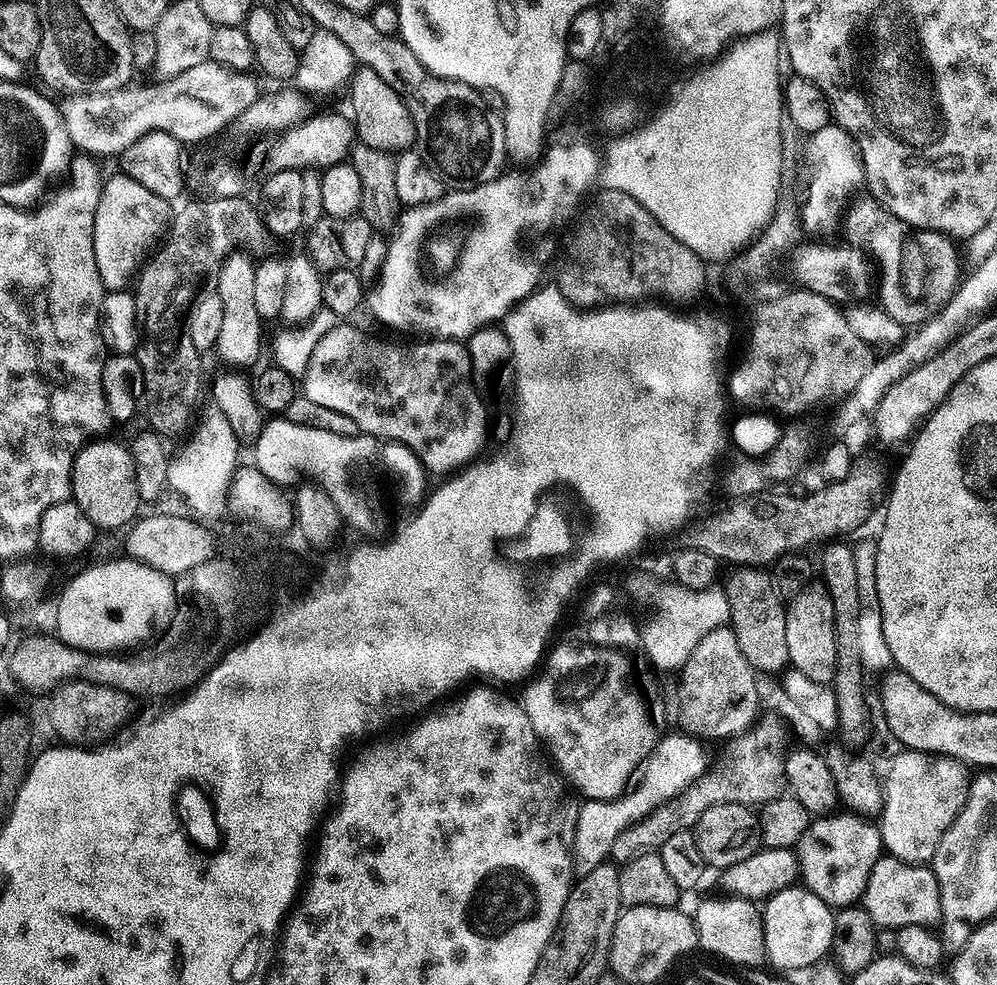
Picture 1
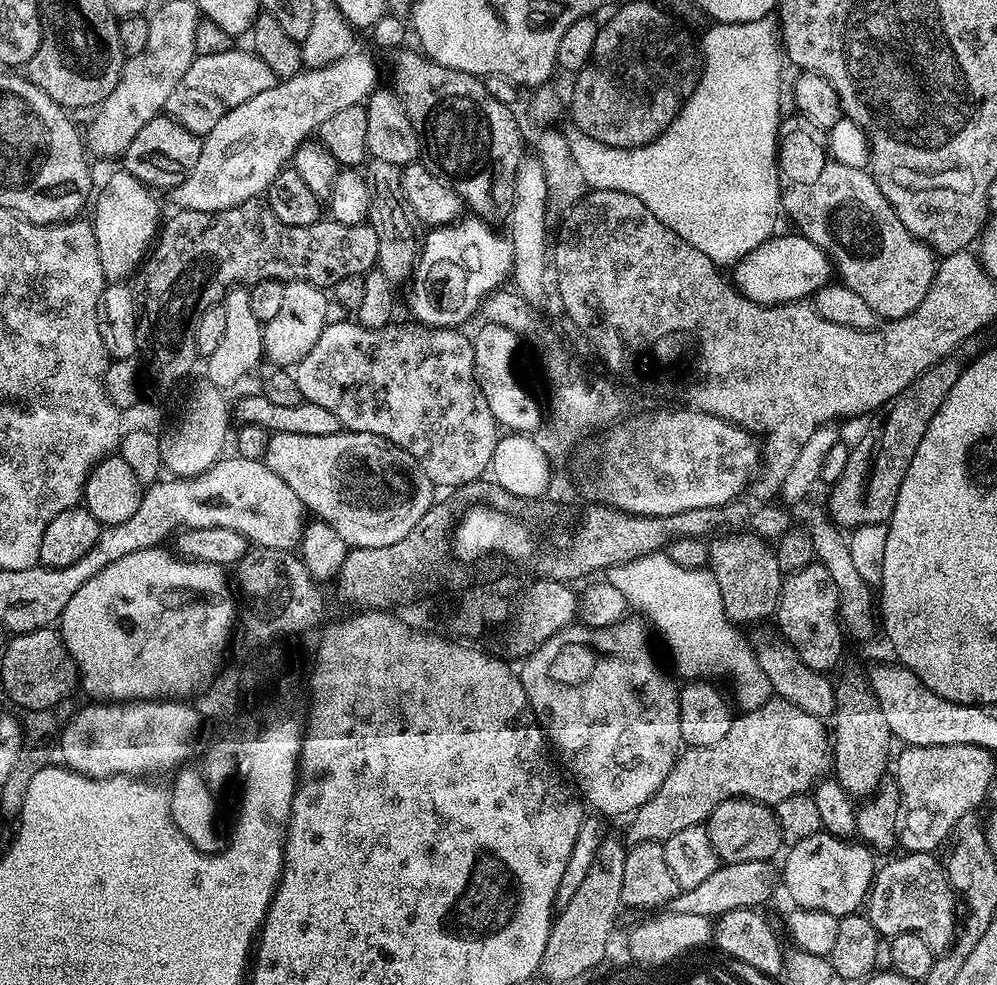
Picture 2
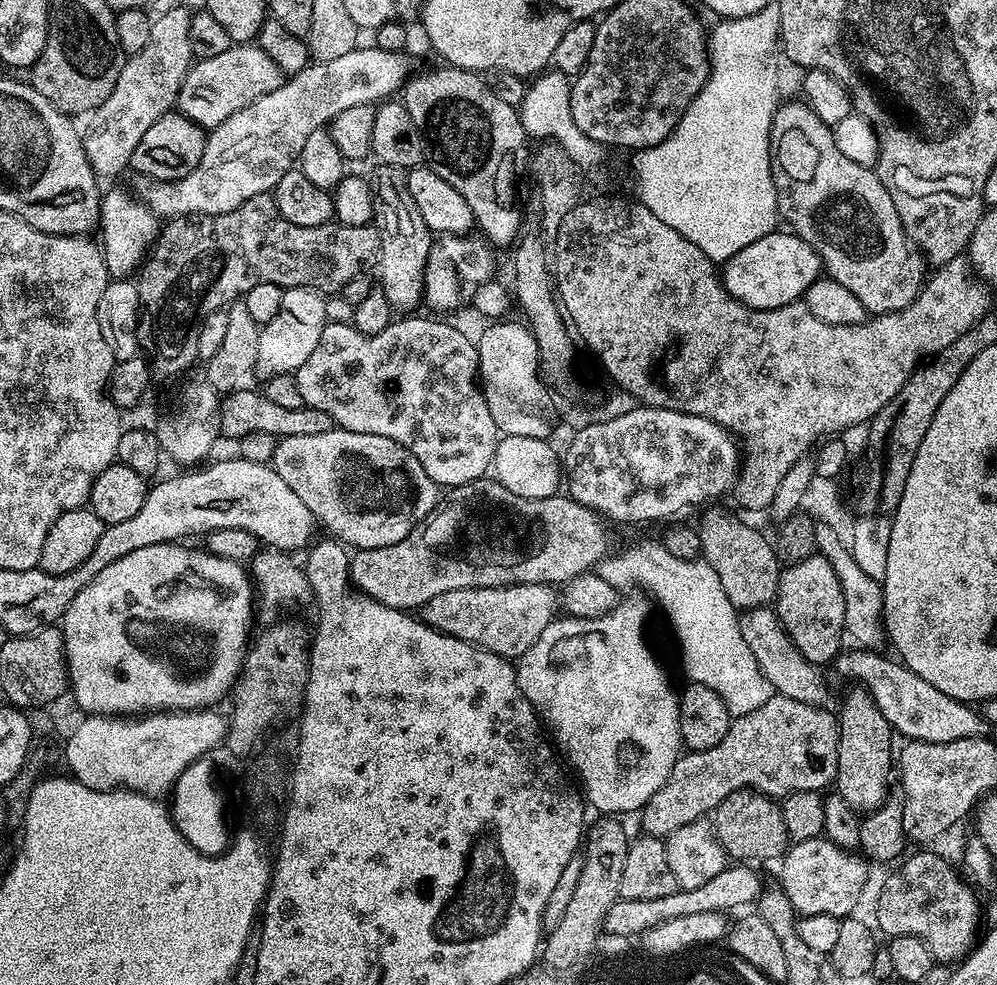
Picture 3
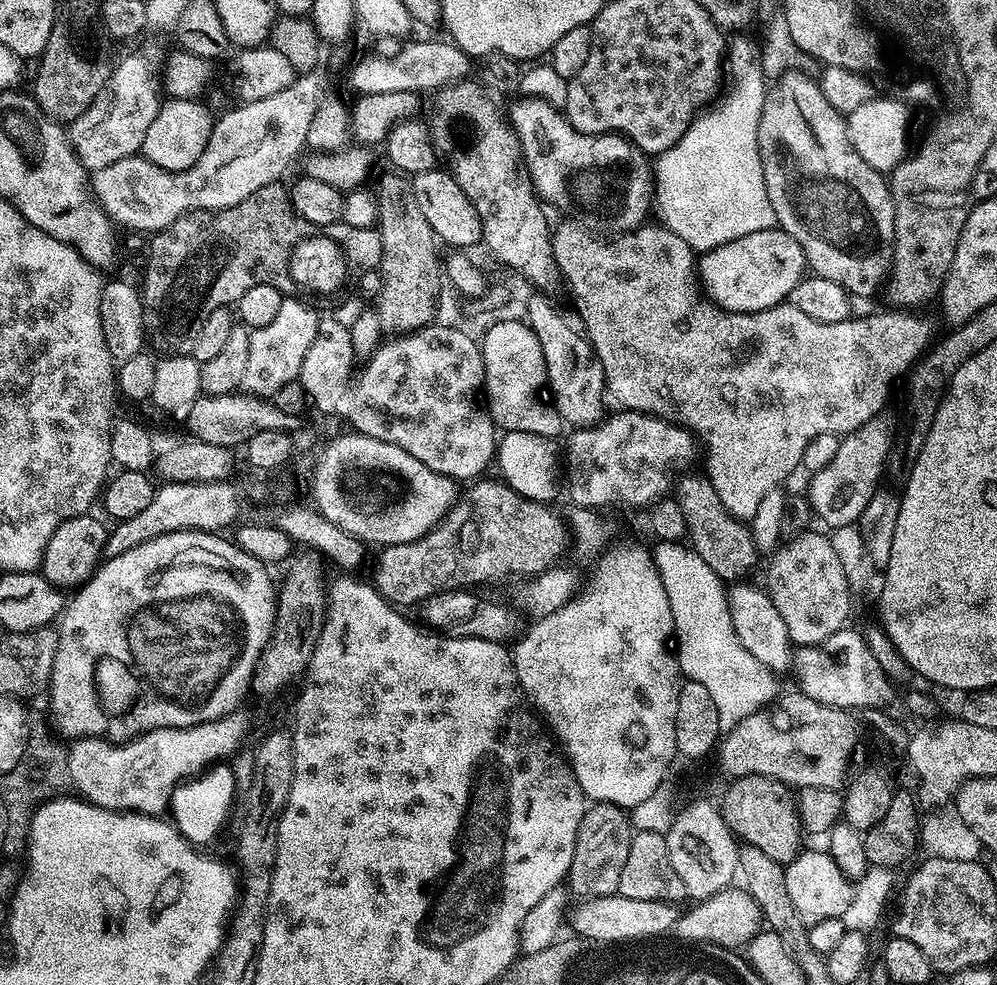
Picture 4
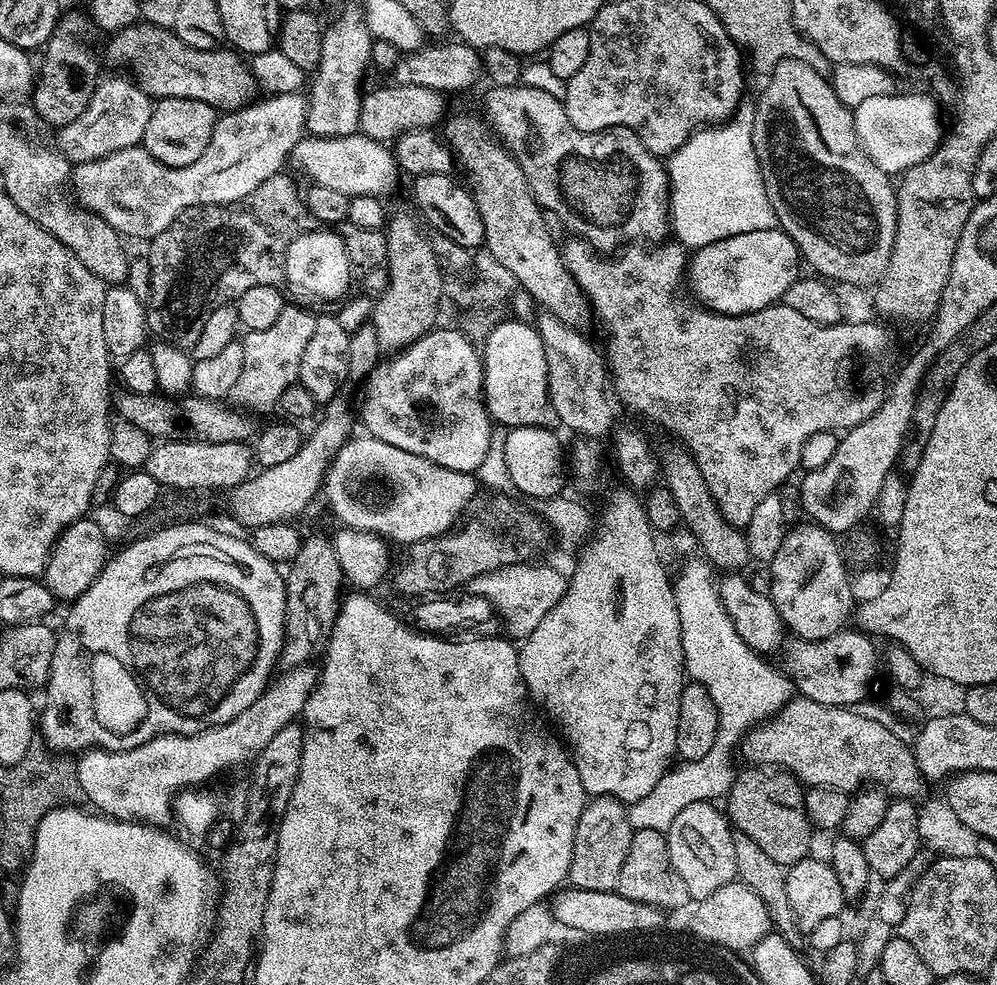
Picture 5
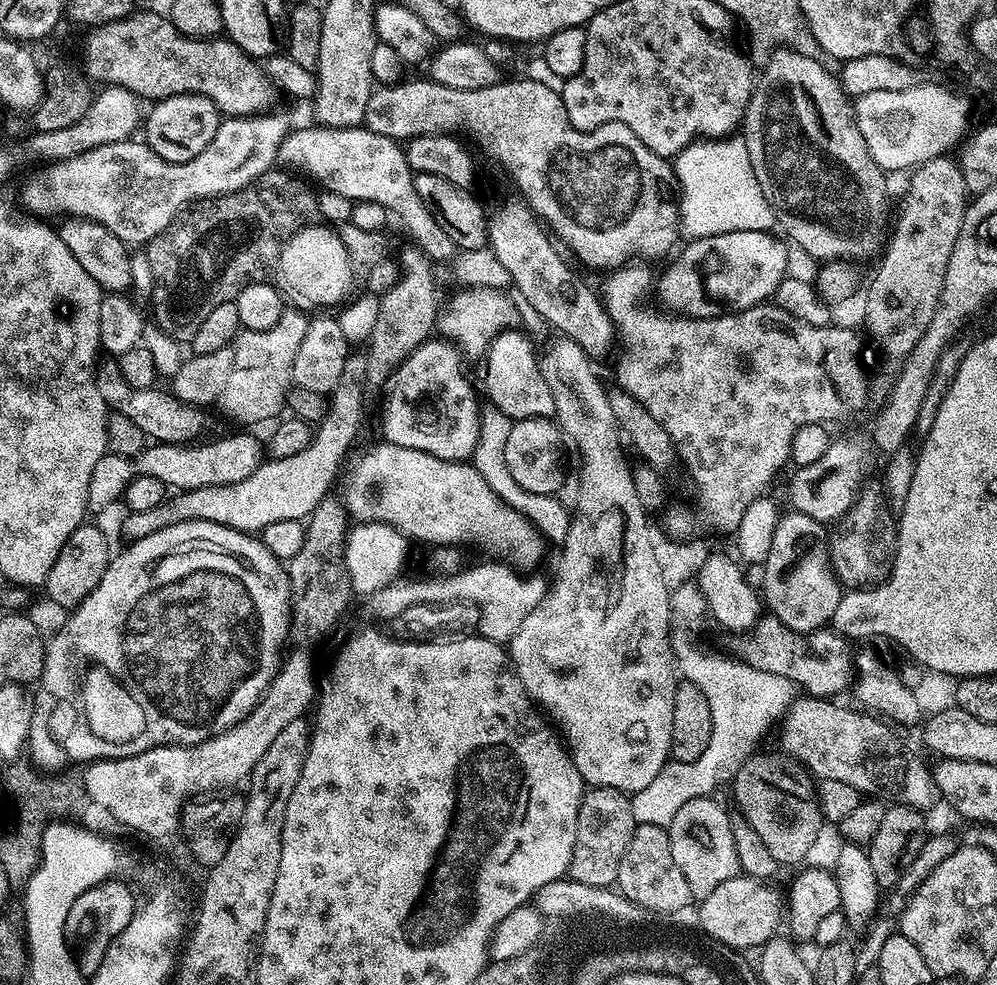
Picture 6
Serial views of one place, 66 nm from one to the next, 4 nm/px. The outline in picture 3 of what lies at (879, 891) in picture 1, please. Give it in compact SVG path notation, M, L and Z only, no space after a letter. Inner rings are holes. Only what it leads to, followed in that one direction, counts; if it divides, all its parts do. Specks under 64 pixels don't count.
M931 850L916 852L910 856L899 865L901 868L897 872L892 872L885 878L884 885L876 896L875 927L881 933L884 931L888 938L922 938L933 961L941 965L959 962L972 951L981 931L977 889L949 861Z

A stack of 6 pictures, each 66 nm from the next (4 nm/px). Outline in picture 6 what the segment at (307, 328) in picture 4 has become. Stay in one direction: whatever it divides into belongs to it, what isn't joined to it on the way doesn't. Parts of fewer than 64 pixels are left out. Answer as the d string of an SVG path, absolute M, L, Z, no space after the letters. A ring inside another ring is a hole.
M285 307L282 318L278 318L278 326L270 326L270 330L241 330L231 345L234 350L234 366L230 370L230 378L226 386L222 386L222 394L218 401L221 408L232 420L237 420L237 425L252 426L248 424L260 424L271 416L279 417L285 407L286 397L292 384L292 367L294 366L294 354L298 354L298 345L302 337L306 335L306 326L309 317L299 308Z

